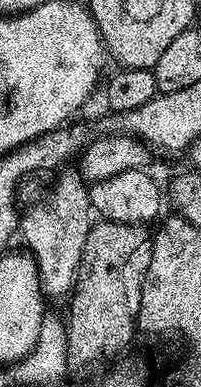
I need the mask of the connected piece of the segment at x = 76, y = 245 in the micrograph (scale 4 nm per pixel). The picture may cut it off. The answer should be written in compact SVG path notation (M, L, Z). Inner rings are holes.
M78 173L63 174L55 186L49 210L35 210L21 222L21 238L27 241L26 249L35 257L39 269L39 284L48 299L72 293L83 260L85 240L93 225L91 192Z

